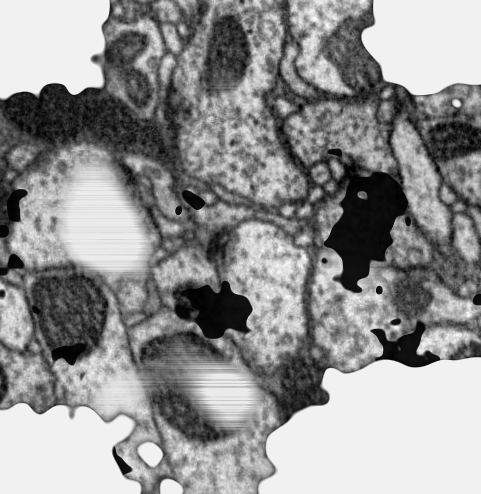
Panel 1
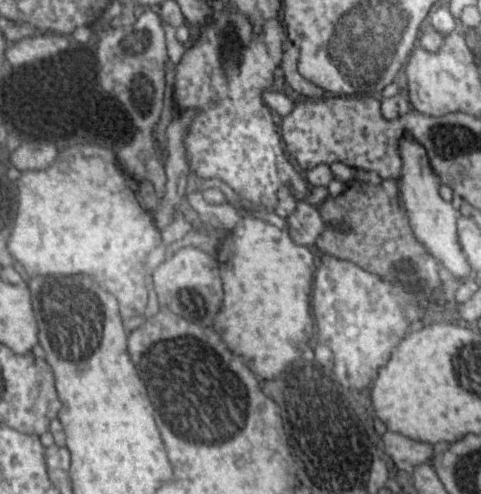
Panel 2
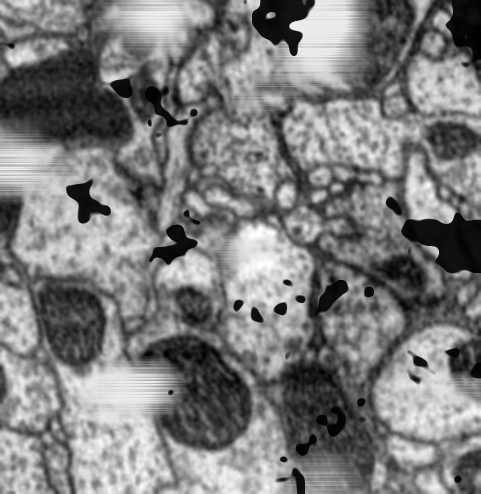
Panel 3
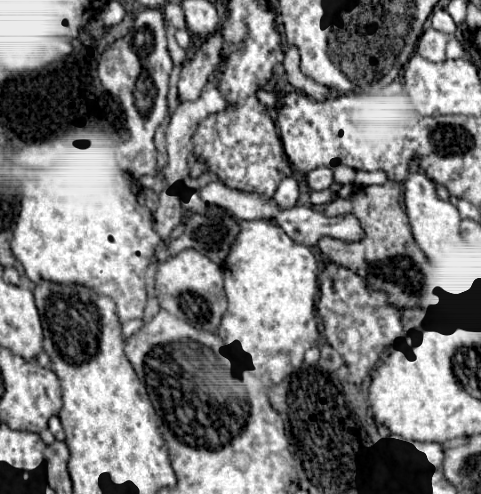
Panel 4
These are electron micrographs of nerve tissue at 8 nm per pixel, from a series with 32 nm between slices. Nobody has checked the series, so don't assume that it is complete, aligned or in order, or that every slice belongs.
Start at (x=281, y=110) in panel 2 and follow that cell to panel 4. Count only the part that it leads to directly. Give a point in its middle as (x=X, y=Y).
(x=271, y=100)

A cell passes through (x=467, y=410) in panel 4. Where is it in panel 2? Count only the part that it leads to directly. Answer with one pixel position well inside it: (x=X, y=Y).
(x=444, y=381)

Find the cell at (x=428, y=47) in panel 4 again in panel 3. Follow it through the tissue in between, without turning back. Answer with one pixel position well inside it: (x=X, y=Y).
(x=433, y=43)

